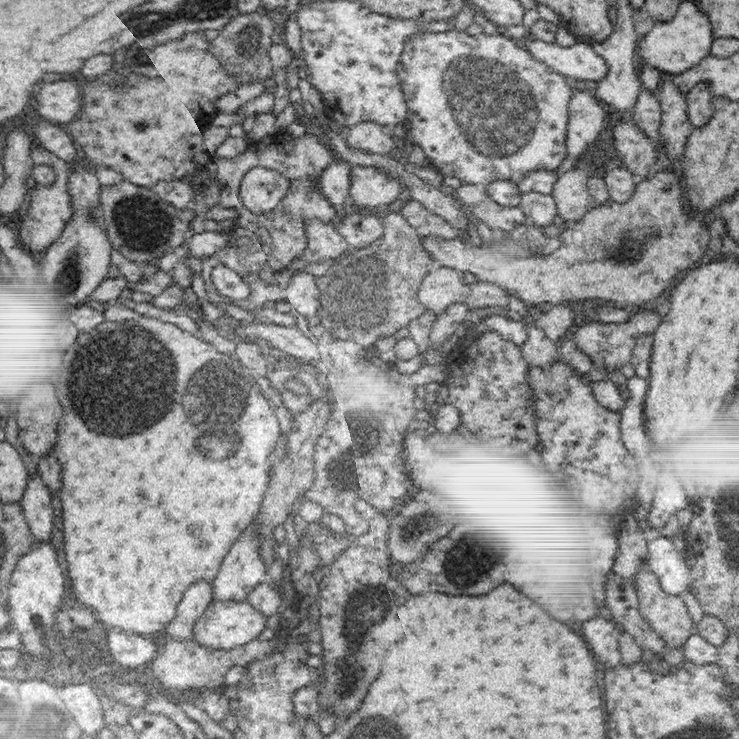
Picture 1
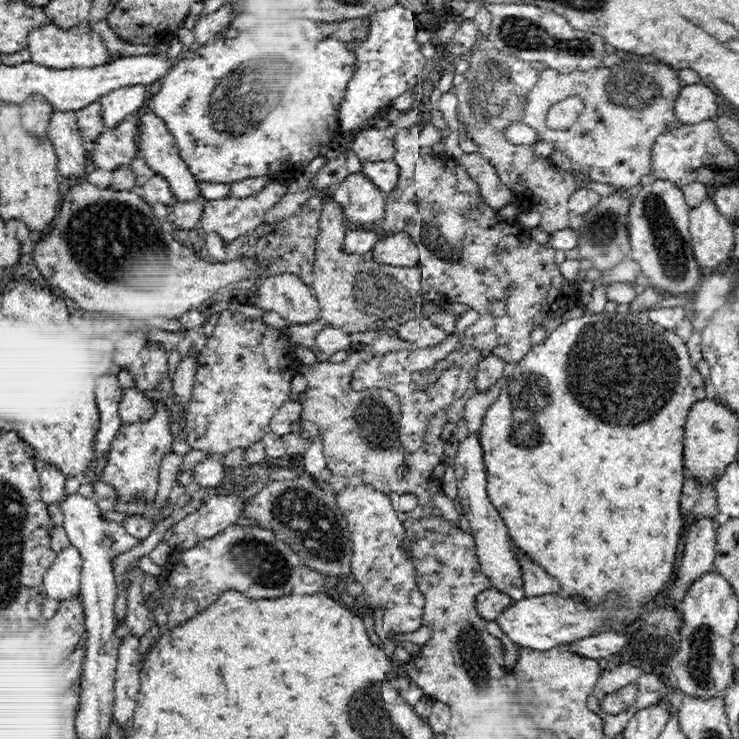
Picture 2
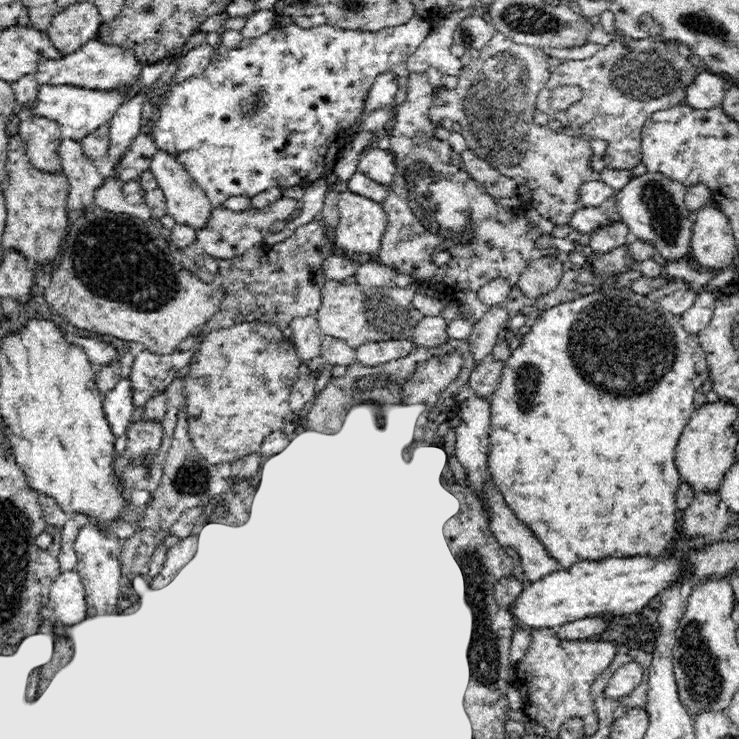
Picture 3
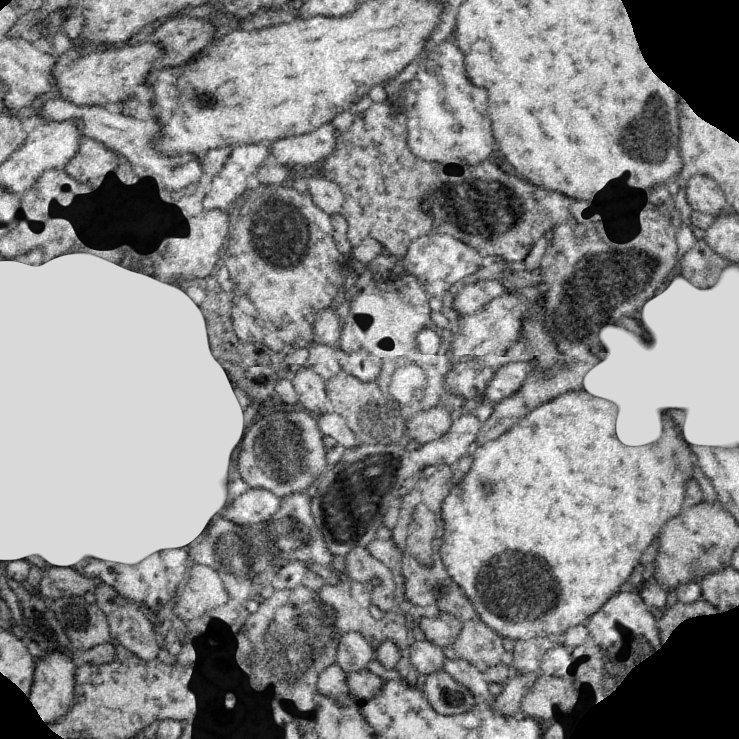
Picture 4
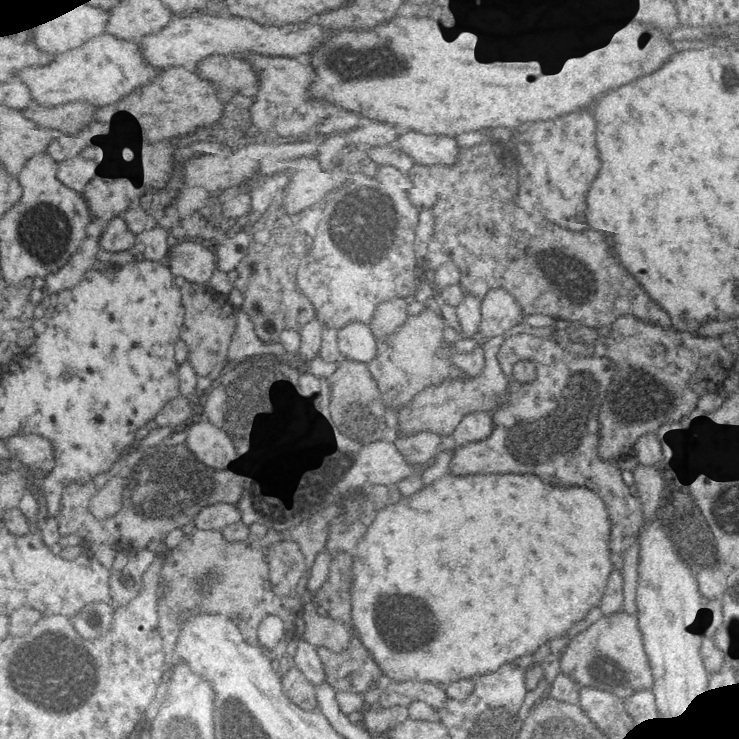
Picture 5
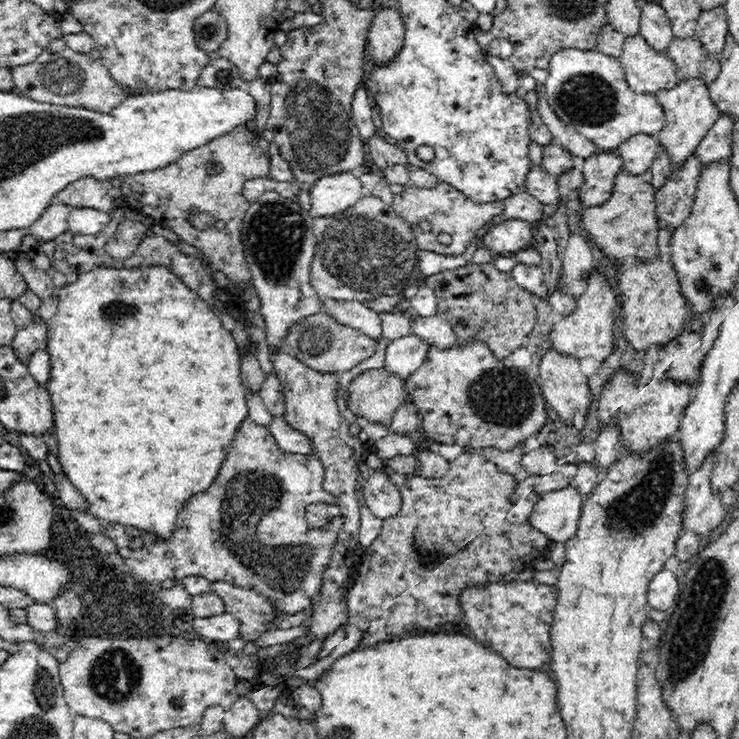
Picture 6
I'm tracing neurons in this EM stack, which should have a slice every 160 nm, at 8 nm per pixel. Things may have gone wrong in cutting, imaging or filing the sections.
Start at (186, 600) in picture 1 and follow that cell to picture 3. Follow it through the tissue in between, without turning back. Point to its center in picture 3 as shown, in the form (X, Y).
(510, 532)

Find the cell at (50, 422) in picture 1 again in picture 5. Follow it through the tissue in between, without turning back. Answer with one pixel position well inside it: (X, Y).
(611, 654)

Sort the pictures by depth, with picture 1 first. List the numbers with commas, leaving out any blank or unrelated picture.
1, 2, 3, 4, 5, 6

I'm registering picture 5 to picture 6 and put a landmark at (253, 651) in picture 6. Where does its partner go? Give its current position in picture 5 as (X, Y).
(677, 392)

